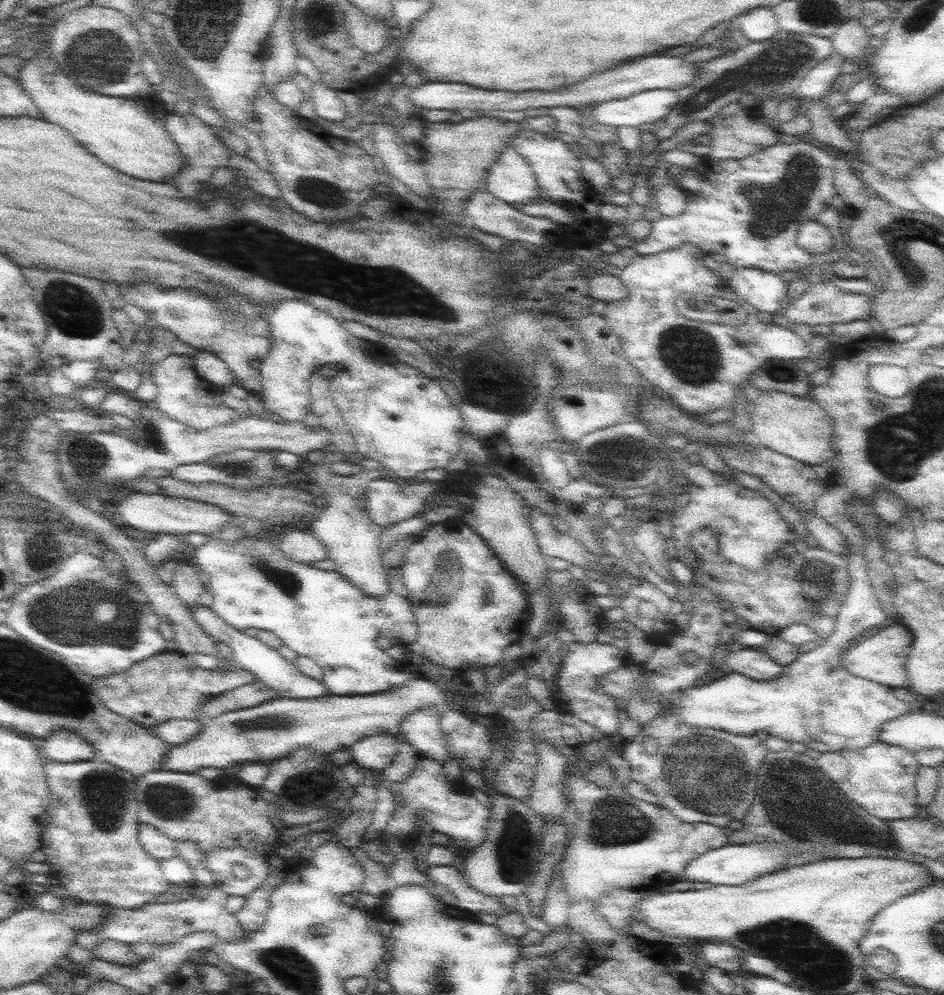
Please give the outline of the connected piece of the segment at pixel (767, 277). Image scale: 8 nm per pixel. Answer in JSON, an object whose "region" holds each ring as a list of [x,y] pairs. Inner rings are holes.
{"region":[[[738,268],[728,282],[731,284],[732,291],[737,294],[738,300],[750,303],[760,312],[769,312],[773,315],[785,307],[788,290],[786,281],[779,274],[759,268]]]}

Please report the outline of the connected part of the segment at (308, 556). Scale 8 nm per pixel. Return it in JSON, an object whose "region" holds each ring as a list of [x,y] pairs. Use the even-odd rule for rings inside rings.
{"region":[[[312,528],[290,530],[282,538],[280,549],[284,553],[284,557],[290,557],[290,559],[306,565],[328,559],[328,549],[314,535]]]}

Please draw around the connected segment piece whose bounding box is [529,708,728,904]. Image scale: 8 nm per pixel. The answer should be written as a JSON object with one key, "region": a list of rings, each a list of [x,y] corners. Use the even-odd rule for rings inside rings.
{"region":[[[558,708],[542,709],[532,718],[529,729],[533,740],[549,740],[569,764],[567,793],[576,804],[578,818],[574,837],[568,841],[559,865],[570,904],[580,899],[598,903],[617,888],[652,888],[678,880],[693,860],[728,844],[724,828],[709,822],[684,822],[661,803],[652,804],[630,796],[622,782],[601,787],[584,781],[582,774],[588,768],[579,750],[564,741],[562,724]]]}

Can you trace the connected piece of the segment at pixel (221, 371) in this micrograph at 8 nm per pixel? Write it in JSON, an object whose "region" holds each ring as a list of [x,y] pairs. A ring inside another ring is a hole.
{"region":[[[199,350],[194,358],[195,370],[199,378],[220,387],[232,386],[237,382],[230,366],[214,353],[207,350]]]}

